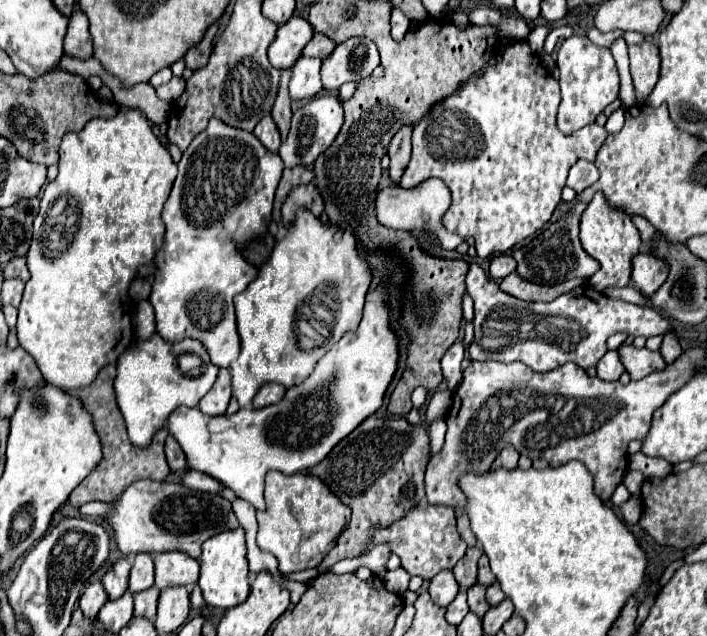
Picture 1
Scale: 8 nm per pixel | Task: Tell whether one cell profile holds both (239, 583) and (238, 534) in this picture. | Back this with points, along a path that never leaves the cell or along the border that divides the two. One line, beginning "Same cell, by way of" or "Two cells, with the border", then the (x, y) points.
Same cell, by way of (235, 572), (228, 554)

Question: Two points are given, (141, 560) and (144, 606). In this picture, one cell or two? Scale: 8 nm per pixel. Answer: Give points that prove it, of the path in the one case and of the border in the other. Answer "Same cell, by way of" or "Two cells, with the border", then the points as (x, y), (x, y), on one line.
Two cells, with the border (134, 595), (137, 594), (137, 592), (147, 590), (147, 588), (150, 588), (154, 585)

